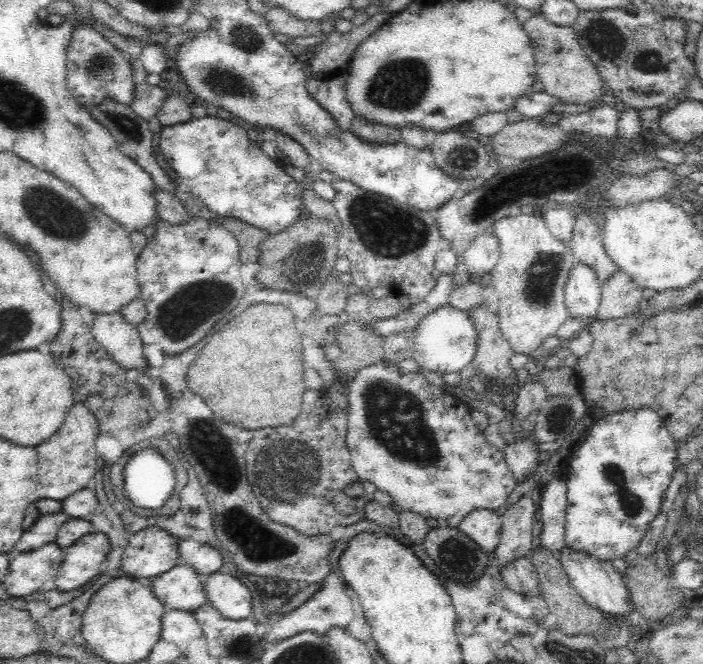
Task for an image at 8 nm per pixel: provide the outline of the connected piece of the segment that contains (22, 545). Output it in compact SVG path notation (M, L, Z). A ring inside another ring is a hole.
M62 511L58 514L46 514L46 516L38 518L36 524L30 530L26 530L24 536L20 538L20 542L15 544L14 554L33 551L55 542L58 531L68 521L68 515Z

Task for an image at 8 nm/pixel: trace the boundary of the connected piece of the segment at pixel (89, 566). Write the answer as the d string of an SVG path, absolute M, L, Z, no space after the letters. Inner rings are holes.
M90 532L72 546L63 549L63 561L55 576L58 590L70 592L100 575L100 564L112 550L110 539L104 533Z

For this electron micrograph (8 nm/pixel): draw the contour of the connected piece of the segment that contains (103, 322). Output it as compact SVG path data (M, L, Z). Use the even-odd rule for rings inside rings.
M118 311L110 314L90 312L90 326L95 342L108 349L114 362L128 370L145 369L144 344L137 326L125 322Z

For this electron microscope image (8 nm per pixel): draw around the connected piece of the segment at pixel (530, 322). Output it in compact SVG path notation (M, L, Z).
M541 212L502 218L491 232L500 239L499 261L489 272L489 284L499 296L497 315L502 337L515 354L530 356L571 318L564 286L577 261L571 247L550 232Z

